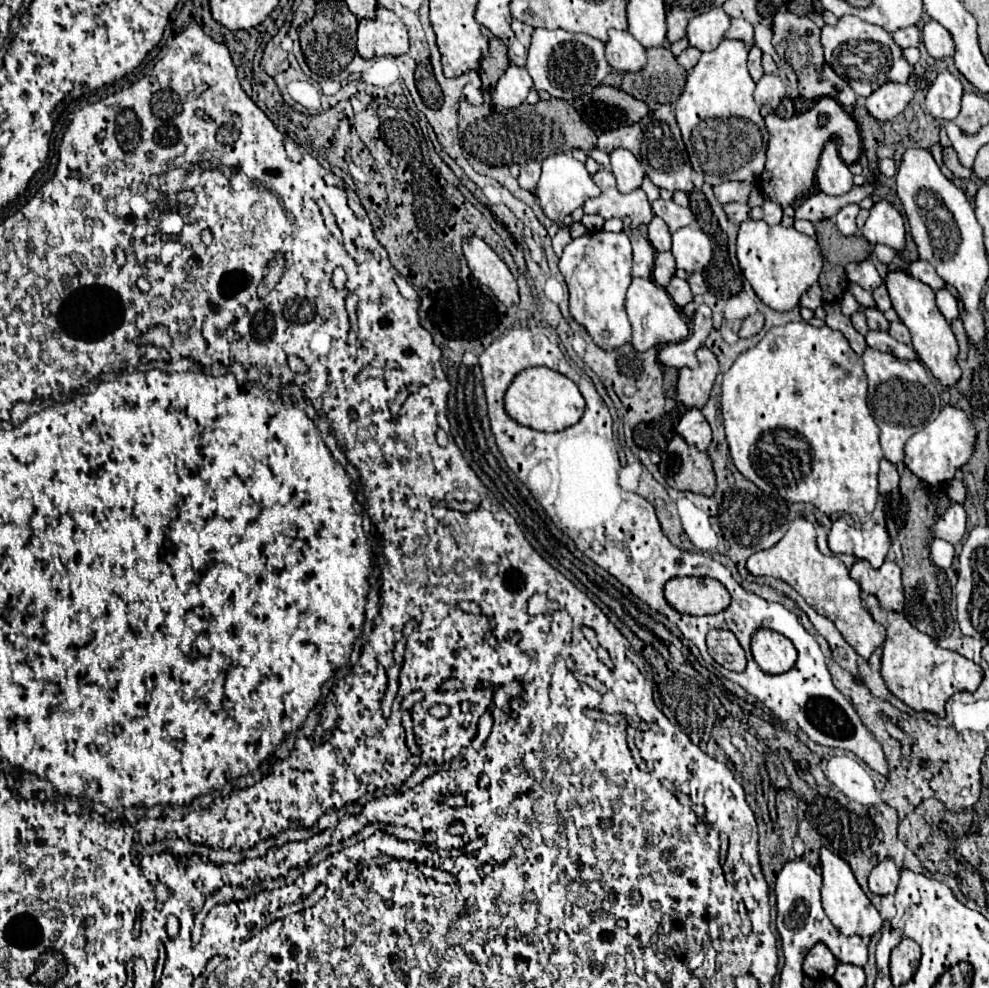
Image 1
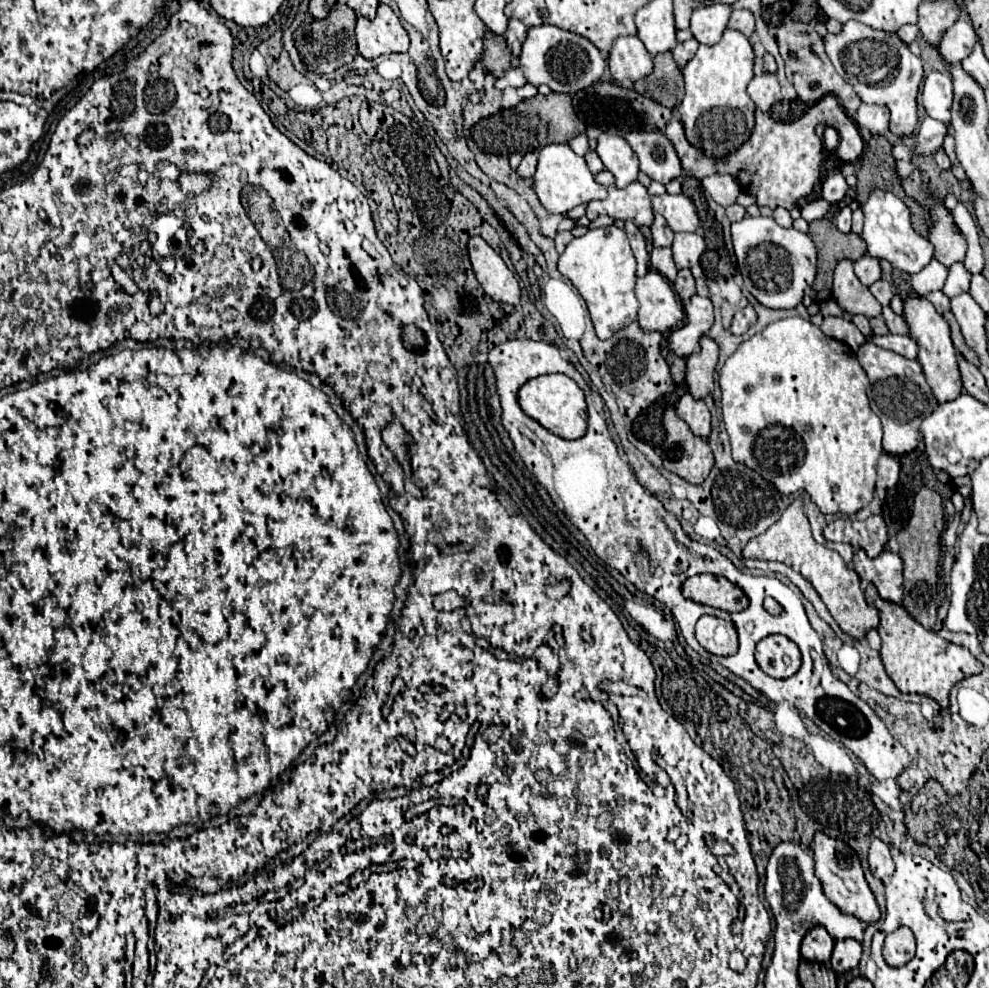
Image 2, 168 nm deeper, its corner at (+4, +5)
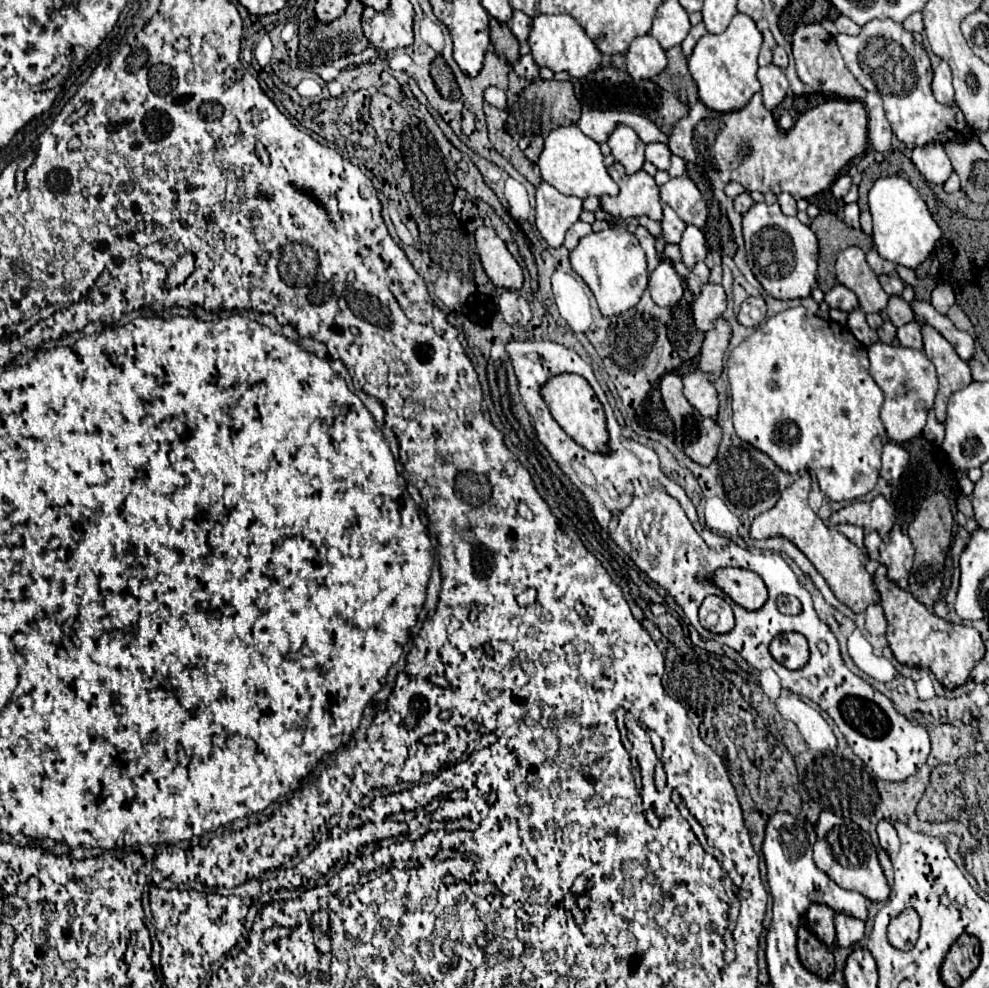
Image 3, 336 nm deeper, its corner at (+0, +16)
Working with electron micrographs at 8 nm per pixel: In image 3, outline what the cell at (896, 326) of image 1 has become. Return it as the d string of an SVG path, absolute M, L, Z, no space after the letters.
M891 296L891 298L889 298L889 304L887 304L885 312L887 312L889 320L891 320L895 326L903 326L903 324L915 320L915 314L913 314L911 306L909 306L903 298L899 298L899 296Z

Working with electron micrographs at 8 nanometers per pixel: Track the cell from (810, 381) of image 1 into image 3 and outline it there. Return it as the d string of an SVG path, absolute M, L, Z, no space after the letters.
M812 298L803 299L806 302L806 308L811 308L812 311L805 310L802 304L797 308L787 308L779 314L775 314L773 318L769 318L767 322L759 324L755 328L755 332L743 340L737 348L731 350L729 360L727 360L727 376L729 376L729 384L731 384L731 406L733 406L733 424L735 424L735 432L741 440L749 442L751 446L759 448L761 452L767 452L767 456L771 456L771 460L775 460L775 464L787 472L787 474L799 474L799 472L813 472L817 476L817 482L821 486L821 490L831 498L831 500L857 500L861 496L865 496L867 492L871 492L879 480L879 470L881 470L881 448L883 448L883 434L885 428L879 420L879 410L883 406L883 392L881 388L875 384L875 380L869 374L869 358L867 358L867 350L861 342L855 340L855 336L849 332L849 328L839 326L837 322L831 320L823 320L815 313L819 309Z

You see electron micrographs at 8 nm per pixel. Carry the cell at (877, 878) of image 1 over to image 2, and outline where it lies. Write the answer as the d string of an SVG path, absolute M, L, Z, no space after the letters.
M875 839L875 841L871 843L869 865L871 865L873 875L879 877L879 879L885 879L885 877L893 875L893 871L895 871L895 863L893 863L893 859L891 859L889 845L883 843L881 839Z

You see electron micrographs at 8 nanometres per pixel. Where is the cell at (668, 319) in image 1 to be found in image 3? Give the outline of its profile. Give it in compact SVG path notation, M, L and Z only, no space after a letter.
M661 260L649 276L649 292L657 306L675 306L683 298L683 278L671 262Z

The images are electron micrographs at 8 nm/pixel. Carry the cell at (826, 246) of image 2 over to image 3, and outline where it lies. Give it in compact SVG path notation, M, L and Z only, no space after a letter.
M825 212L819 214L811 222L811 230L815 232L819 240L819 270L817 270L817 282L823 292L831 290L837 280L835 280L835 254L849 248L857 246L863 252L869 252L873 248L871 236L867 236L861 228L851 228L843 224L835 214Z

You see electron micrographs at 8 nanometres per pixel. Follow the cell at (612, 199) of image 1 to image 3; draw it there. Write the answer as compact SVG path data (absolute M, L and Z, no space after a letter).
M615 162L609 166L609 176L619 186L617 196L601 196L601 210L621 218L633 216L647 216L651 220L661 220L661 202L659 202L659 188L645 170L635 174L625 174L623 166Z

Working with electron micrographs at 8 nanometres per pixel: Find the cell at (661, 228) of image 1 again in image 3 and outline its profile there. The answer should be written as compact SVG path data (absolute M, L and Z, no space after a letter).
M663 204L661 228L663 228L663 238L665 238L665 242L679 244L681 234L683 234L683 230L685 230L685 222L675 214L675 210L673 210L669 204Z

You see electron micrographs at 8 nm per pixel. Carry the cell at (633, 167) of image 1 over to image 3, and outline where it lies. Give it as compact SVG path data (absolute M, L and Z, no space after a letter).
M619 124L609 134L607 144L611 148L613 158L623 164L627 174L635 174L635 172L639 172L643 168L643 162L645 162L645 156L643 156L645 144L641 142L641 138L635 134L635 130L631 126Z

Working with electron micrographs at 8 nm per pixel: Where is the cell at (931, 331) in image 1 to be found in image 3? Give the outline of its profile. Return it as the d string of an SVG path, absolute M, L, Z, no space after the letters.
M919 320L919 324L923 328L925 354L937 368L939 390L937 390L937 398L935 398L935 414L937 414L937 420L943 422L949 396L955 390L961 390L973 382L971 368L967 362L963 362L957 356L955 348L951 348L951 344L943 336L939 336L939 332L935 332L935 328L931 328L929 324L923 324L923 320Z

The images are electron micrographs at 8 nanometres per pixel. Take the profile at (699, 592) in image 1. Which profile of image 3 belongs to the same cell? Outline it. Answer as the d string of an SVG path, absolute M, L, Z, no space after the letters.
M719 568L711 574L711 582L719 586L735 604L747 610L757 610L767 600L767 588L763 580L751 570Z

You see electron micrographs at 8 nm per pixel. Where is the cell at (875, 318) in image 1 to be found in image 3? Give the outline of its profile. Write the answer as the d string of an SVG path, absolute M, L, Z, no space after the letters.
M887 318L887 320L883 320L881 328L877 330L877 334L879 334L879 340L881 340L881 342L887 342L887 344L891 344L891 342L893 342L893 338L895 338L895 332L897 332L897 328L891 324L891 320L889 320L889 318Z

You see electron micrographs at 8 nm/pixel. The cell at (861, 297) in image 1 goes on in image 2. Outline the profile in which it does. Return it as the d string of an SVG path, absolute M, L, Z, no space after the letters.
M843 259L835 267L833 275L833 299L835 303L845 309L849 315L865 315L865 317L879 317L881 305L871 295L867 287L863 287L853 271L853 261Z

